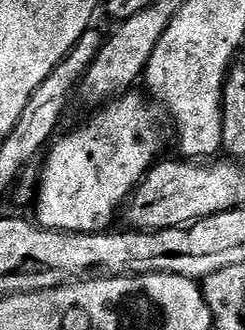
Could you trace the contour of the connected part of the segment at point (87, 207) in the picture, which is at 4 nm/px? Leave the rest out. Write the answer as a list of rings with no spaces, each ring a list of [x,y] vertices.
[[[128,92],[110,99],[102,108],[96,109],[99,111],[80,130],[65,135],[63,139],[60,137],[46,151],[43,179],[33,198],[33,218],[38,225],[46,230],[64,230],[70,234],[101,234],[116,225],[115,213],[118,215],[126,207],[140,182],[155,166],[160,157],[159,145],[163,142],[163,130],[151,111],[152,103],[135,93]]]

